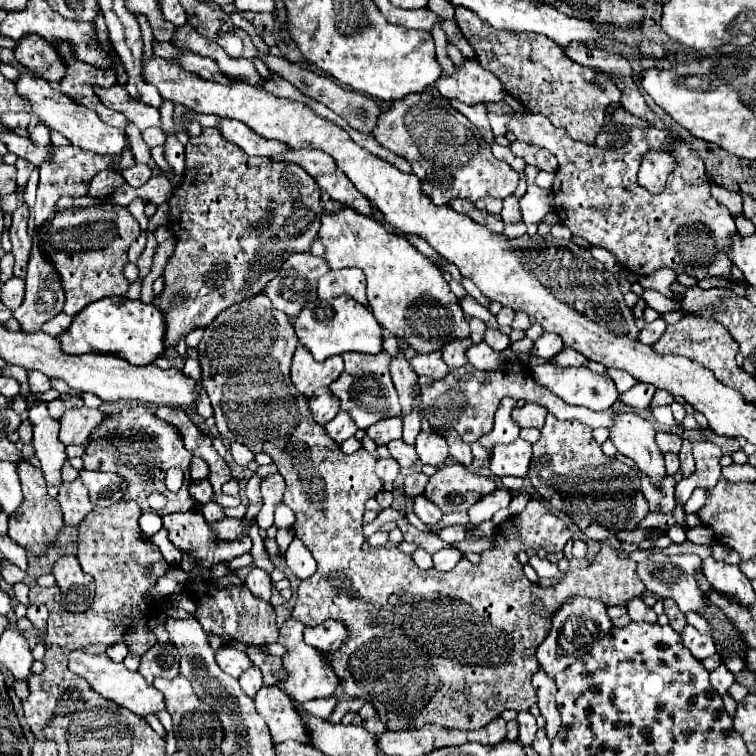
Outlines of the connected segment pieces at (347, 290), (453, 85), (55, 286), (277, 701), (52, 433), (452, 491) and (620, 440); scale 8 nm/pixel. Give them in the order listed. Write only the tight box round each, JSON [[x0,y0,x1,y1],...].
[[318,268,366,306],[436,60,506,104],[14,234,64,332],[254,686,310,744],[30,404,66,486],[424,464,496,514],[610,412,666,490]]

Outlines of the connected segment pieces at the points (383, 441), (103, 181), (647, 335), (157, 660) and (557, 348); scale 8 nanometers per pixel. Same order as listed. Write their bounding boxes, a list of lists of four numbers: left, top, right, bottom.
[[366,418,402,446],[88,170,126,196],[638,318,666,346],[138,644,180,684],[530,334,564,358]]

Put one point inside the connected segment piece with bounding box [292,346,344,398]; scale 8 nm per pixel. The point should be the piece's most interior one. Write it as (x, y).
(307, 374)

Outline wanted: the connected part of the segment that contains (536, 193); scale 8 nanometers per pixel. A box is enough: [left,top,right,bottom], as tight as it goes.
[520,166,554,224]

